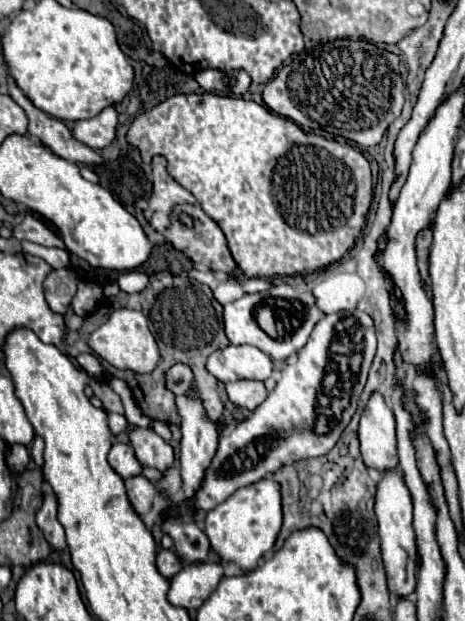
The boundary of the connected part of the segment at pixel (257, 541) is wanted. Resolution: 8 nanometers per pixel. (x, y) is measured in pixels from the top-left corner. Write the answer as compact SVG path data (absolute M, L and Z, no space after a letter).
M265 477L257 483L237 489L223 503L211 509L205 519L205 533L221 561L233 561L243 571L251 571L257 567L263 553L273 549L281 521L281 487L277 481Z

